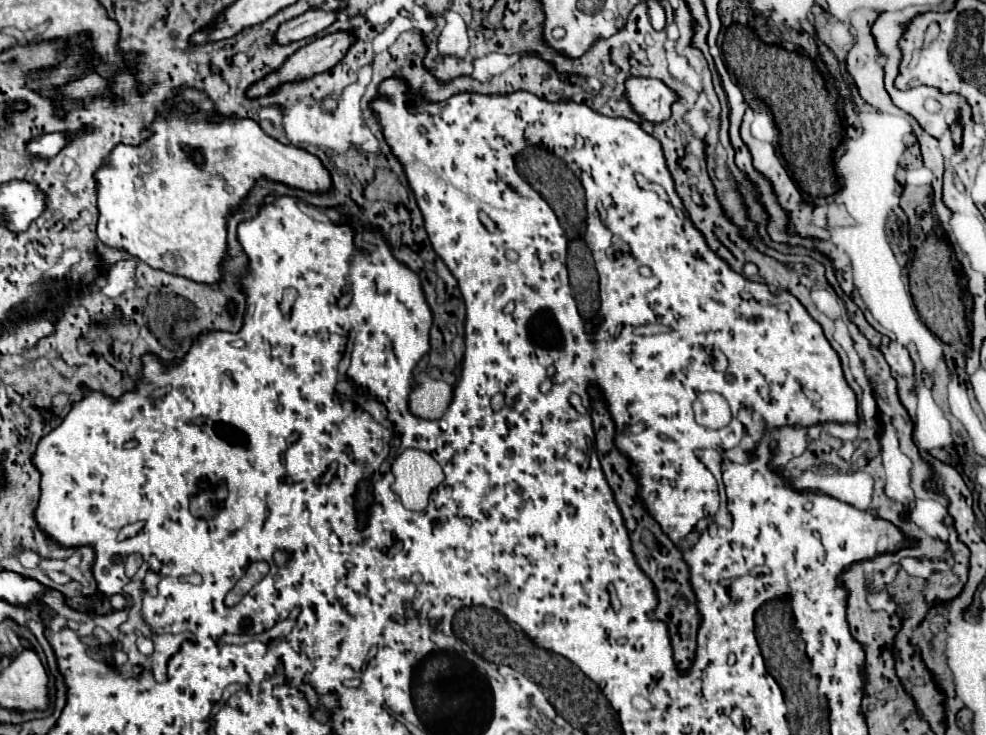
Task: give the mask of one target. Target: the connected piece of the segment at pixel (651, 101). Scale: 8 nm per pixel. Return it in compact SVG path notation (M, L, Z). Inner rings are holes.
M631 77L625 81L627 99L633 109L647 121L667 121L671 117L671 105L677 101L677 93L659 79Z

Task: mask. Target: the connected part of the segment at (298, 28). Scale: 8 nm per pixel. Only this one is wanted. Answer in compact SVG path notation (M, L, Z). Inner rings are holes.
M307 11L287 23L283 23L275 35L275 41L279 45L287 45L291 41L299 41L299 39L307 39L317 35L319 31L327 29L331 23L335 23L339 17L339 11Z

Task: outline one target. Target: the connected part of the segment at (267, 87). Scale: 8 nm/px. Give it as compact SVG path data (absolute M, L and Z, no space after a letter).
M337 31L325 37L315 39L313 43L301 47L295 55L291 55L279 71L267 75L259 83L251 85L247 95L249 97L261 97L271 93L275 87L279 87L285 81L299 81L305 77L313 77L315 73L329 71L335 67L343 55L349 51L349 47L355 43L355 35L349 31Z

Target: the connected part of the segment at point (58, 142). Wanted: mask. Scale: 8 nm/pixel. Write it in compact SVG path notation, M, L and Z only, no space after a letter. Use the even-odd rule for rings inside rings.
M49 133L49 135L29 141L27 149L31 155L35 155L39 159L49 159L49 157L55 157L63 149L65 141L67 141L65 133Z

